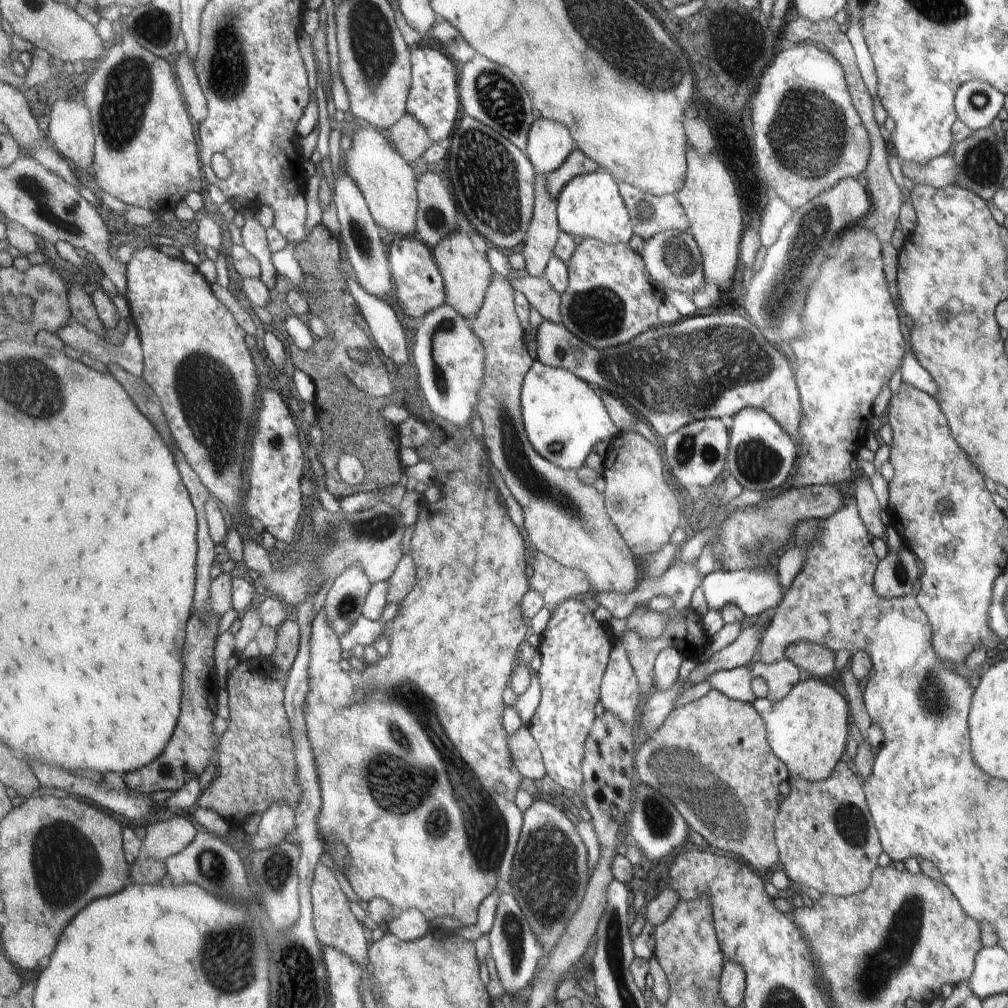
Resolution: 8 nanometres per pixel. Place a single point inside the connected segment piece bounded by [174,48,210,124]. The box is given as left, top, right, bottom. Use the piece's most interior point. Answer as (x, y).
(187, 71)

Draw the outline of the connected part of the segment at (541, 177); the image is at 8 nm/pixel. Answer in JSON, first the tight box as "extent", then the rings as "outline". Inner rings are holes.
{"extent":[520,172,563,277],"outline":[[[540,172],[537,176],[538,196],[535,216],[527,241],[520,249],[527,260],[524,273],[534,277],[547,275],[563,232],[559,220],[559,203],[548,190],[548,176]]]}

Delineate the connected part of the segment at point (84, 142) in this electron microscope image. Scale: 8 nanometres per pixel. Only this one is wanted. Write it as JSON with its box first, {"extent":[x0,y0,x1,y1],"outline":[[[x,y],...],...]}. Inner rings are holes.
{"extent":[49,97,97,170],"outline":[[[63,97],[52,107],[49,127],[55,146],[78,167],[90,170],[97,155],[97,133],[92,109],[74,98]]]}

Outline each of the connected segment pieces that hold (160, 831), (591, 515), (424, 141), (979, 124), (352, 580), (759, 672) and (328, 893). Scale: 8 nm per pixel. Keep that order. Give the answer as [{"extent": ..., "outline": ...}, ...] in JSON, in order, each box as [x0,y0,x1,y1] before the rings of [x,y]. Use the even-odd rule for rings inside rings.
[{"extent":[145,817,198,861],"outline":[[[174,817],[170,820],[157,821],[147,827],[145,852],[155,859],[167,861],[171,856],[184,852],[197,839],[198,833],[198,828],[184,817]]]},{"extent":[469,270,642,597],"outline":[[[494,270],[493,284],[490,286],[485,307],[482,308],[480,316],[469,320],[470,328],[476,332],[478,340],[482,340],[486,348],[485,387],[482,388],[480,395],[479,413],[485,427],[485,442],[490,456],[493,457],[494,465],[501,472],[508,488],[522,506],[525,513],[525,528],[535,549],[548,554],[550,558],[558,560],[568,568],[582,570],[590,580],[592,586],[590,595],[594,597],[602,592],[624,595],[635,593],[641,587],[642,570],[633,548],[630,548],[626,537],[608,513],[605,494],[598,492],[598,488],[594,488],[593,485],[585,484],[578,471],[562,469],[542,456],[530,440],[522,400],[526,378],[537,363],[537,358],[534,358],[529,351],[528,328],[522,323],[522,318],[518,314],[517,289],[510,282],[510,277]]]},{"extent":[388,114,434,163],"outline":[[[412,114],[400,120],[388,134],[394,148],[409,163],[416,162],[418,158],[423,159],[424,154],[434,144],[426,126]]]},{"extent":[955,80,1006,130],"outline":[[[982,80],[962,84],[955,94],[955,115],[970,130],[992,127],[993,120],[1004,108],[1006,94]]]},{"extent":[324,564,373,636],"outline":[[[362,564],[348,568],[335,580],[324,609],[328,614],[327,622],[338,632],[338,636],[346,636],[354,622],[364,616],[363,611],[373,586]]]},{"extent":[750,658,800,704],"outline":[[[786,658],[781,661],[764,663],[757,662],[750,665],[750,677],[762,677],[767,684],[768,692],[765,696],[771,704],[785,699],[791,688],[800,682],[799,668]]]},{"extent":[313,862,372,965],"outline":[[[321,862],[317,868],[317,876],[313,884],[313,901],[315,904],[316,928],[323,945],[342,949],[346,954],[367,965],[372,962],[370,951],[372,940],[370,932],[362,924],[351,907],[351,901],[344,894],[342,884],[336,877],[333,868]]]}]

